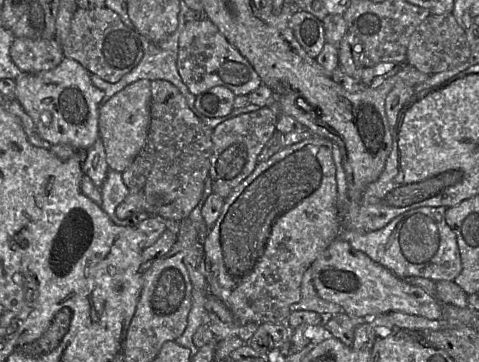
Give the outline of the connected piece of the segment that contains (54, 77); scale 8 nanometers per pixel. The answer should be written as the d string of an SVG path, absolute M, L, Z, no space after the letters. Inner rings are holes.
M64 58L53 70L39 73L20 71L16 81L16 99L32 118L40 138L51 144L66 144L87 151L99 138L99 109L104 92L93 85L91 73L73 59Z

